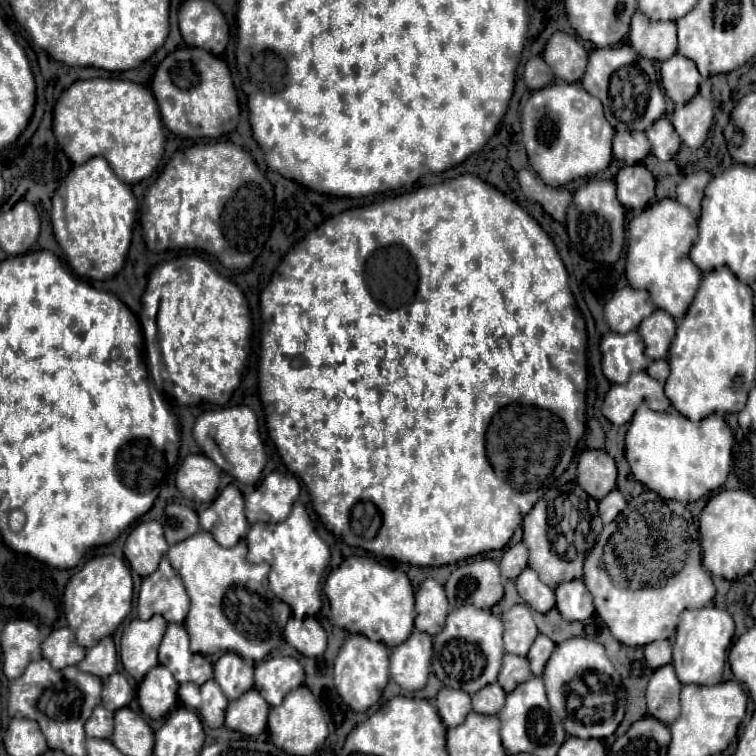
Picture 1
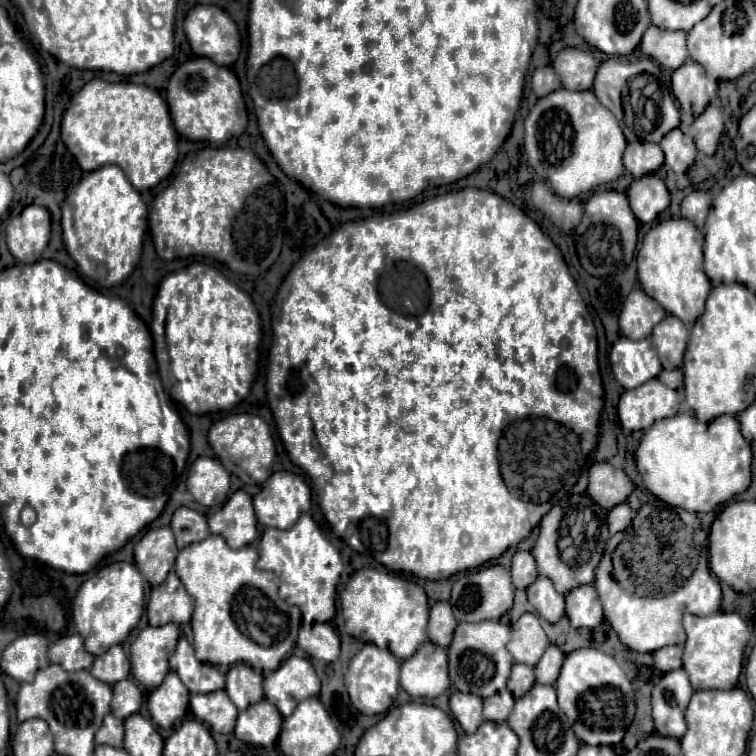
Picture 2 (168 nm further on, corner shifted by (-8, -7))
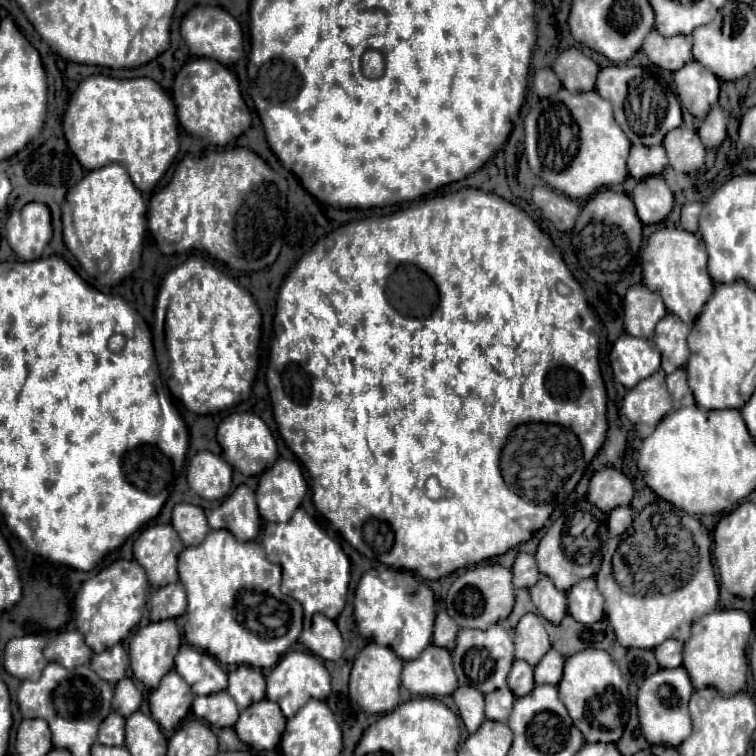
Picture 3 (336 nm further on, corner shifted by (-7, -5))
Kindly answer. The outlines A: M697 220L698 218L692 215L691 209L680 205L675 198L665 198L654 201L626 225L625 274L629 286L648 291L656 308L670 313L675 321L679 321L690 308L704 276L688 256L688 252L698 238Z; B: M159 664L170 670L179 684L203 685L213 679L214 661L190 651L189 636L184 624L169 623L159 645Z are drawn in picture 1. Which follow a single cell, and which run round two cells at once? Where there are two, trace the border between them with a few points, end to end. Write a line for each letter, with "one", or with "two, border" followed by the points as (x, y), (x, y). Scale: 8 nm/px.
A: one
B: one

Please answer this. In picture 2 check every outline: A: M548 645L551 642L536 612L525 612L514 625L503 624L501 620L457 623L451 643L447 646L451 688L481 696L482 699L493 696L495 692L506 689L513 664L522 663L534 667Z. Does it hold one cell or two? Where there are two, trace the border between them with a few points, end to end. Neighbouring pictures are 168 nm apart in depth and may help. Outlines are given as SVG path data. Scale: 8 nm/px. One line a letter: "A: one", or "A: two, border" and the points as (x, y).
A: two, border (511, 625), (511, 634), (506, 647), (515, 662)

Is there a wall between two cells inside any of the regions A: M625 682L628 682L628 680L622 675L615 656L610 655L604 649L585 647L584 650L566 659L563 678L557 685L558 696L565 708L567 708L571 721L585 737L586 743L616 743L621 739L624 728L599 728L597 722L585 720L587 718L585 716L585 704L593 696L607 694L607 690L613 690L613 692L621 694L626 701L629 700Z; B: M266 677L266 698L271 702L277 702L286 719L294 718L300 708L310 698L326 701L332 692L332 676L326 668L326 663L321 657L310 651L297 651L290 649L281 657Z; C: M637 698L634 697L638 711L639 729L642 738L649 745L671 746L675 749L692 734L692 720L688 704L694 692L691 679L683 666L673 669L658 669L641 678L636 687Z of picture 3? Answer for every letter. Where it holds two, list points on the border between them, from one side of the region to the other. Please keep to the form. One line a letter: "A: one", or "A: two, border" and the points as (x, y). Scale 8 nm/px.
A: one
B: one
C: one

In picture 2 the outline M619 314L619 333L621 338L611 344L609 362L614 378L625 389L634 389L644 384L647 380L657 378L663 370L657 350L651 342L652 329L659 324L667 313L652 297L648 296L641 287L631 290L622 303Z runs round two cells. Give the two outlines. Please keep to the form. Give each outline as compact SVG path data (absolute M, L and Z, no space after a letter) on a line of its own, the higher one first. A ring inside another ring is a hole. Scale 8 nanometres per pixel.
M639 286L631 290L622 304L619 333L631 340L651 339L652 329L667 315Z
M621 335L617 342L611 344L609 359L614 378L625 389L638 388L645 381L657 378L660 371L663 370L657 350L651 339L631 340Z

